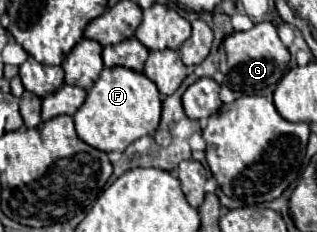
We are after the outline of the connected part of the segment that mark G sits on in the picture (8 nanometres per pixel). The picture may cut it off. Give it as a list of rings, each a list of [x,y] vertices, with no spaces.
[[[259,22],[247,32],[229,34],[223,46],[227,54],[227,66],[223,66],[223,74],[225,74],[223,84],[229,86],[233,92],[257,94],[271,100],[279,80],[283,78],[289,66],[289,50],[279,40],[277,28],[271,22]]]

